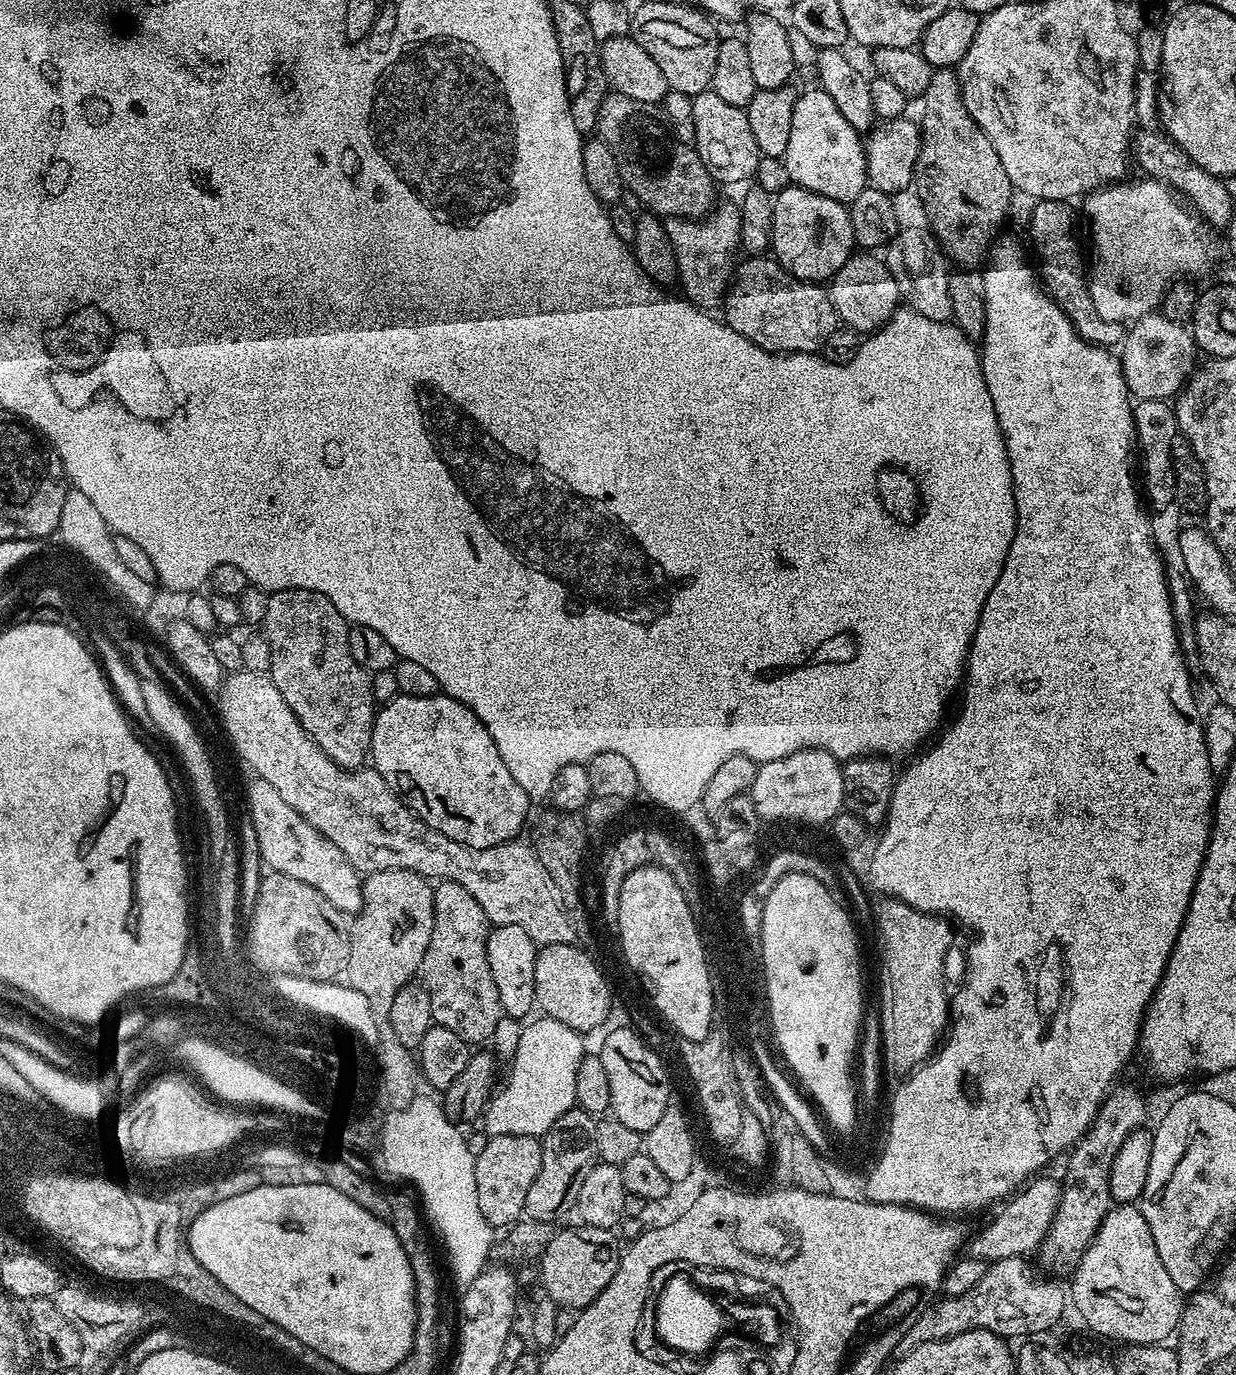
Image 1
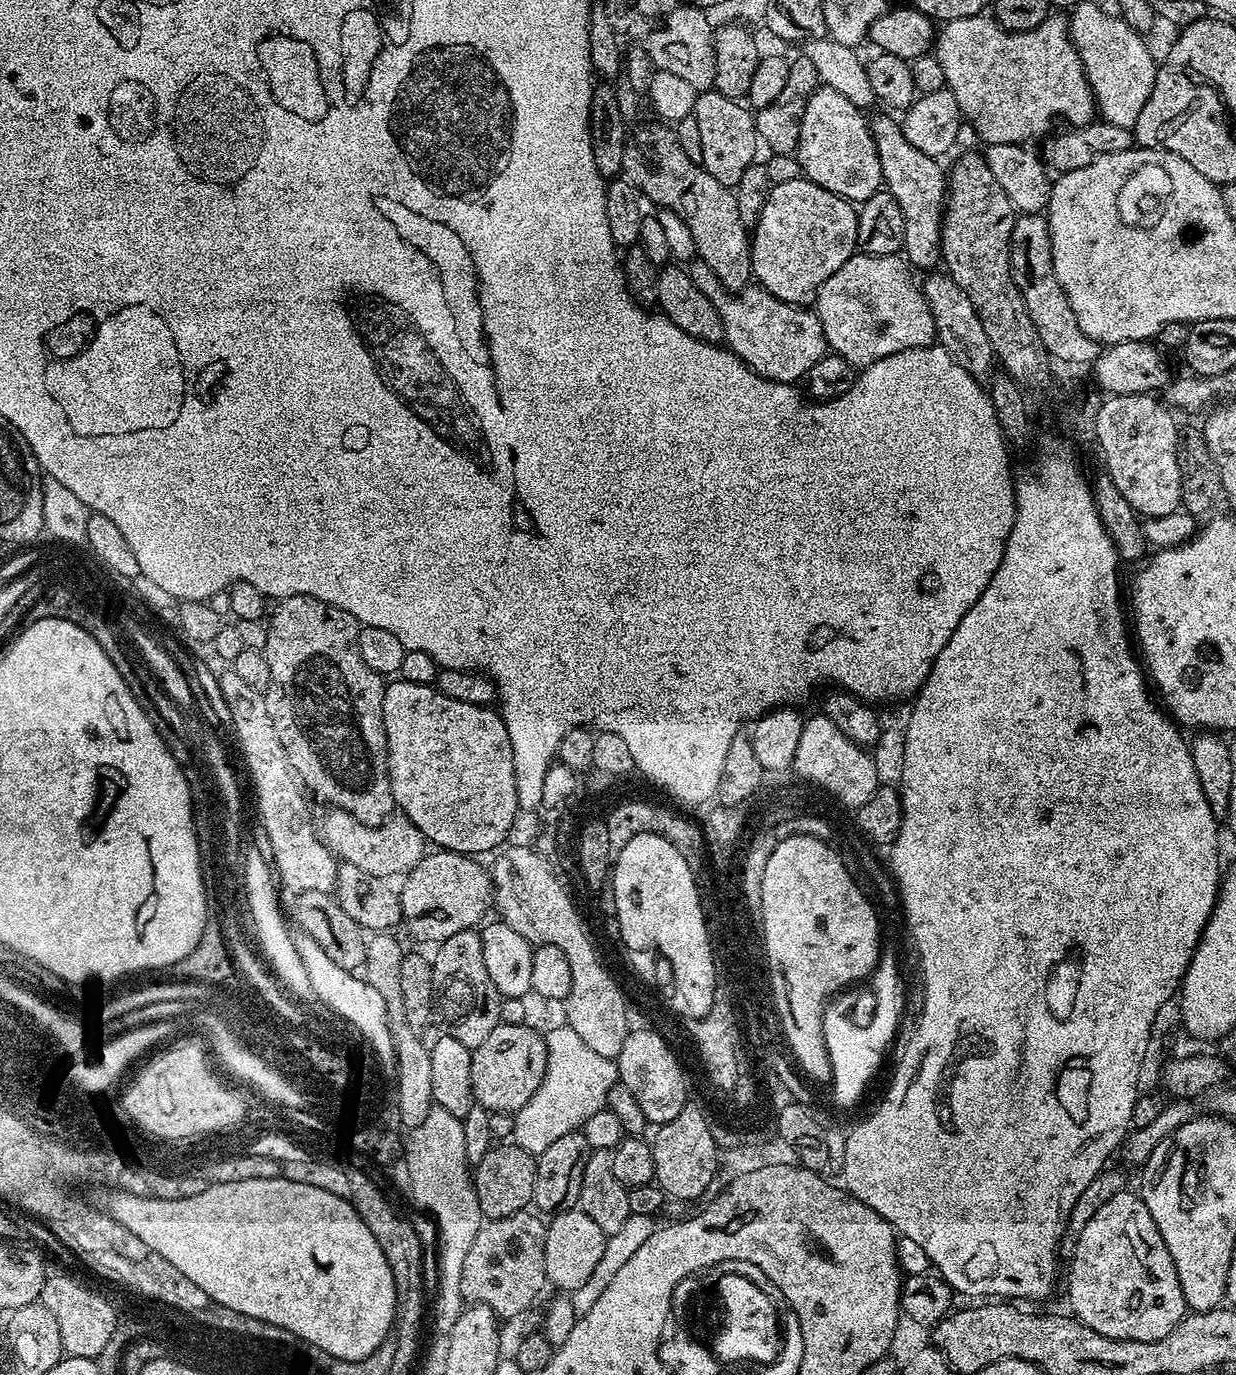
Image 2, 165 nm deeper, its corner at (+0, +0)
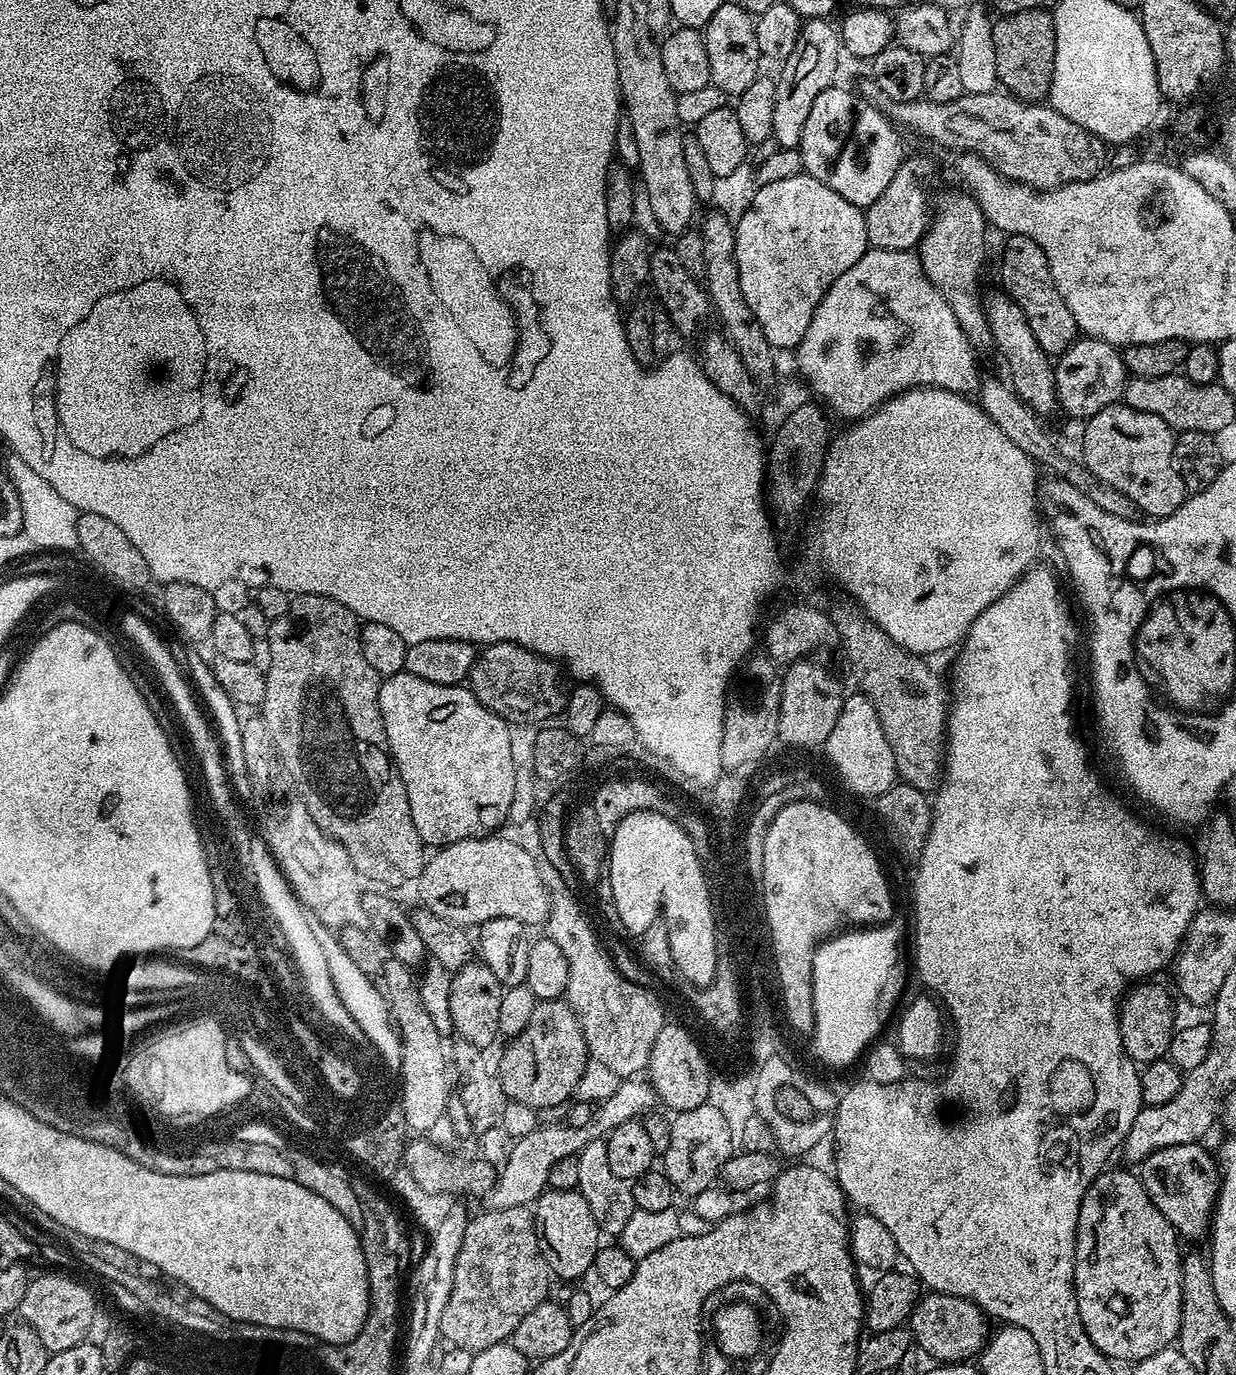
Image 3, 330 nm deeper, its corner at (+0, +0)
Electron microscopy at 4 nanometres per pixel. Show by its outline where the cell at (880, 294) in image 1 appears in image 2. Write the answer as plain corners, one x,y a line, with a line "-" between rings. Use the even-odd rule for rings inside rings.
853,254
837,272
830,274
830,278
822,282
814,305
829,349
835,355
846,358
853,368
863,370
890,354
929,347
937,339
934,317
921,285
912,281
911,274
909,265
899,255
869,258
863,254

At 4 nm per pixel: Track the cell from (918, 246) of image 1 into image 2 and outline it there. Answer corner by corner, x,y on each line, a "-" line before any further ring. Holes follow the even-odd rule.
936,274
927,275
930,277
925,281
923,280
922,291
931,306
939,345
944,347
951,354
951,357
972,377
981,382
987,381
994,370
996,359
976,310
966,294
953,282
951,276
947,274
932,275

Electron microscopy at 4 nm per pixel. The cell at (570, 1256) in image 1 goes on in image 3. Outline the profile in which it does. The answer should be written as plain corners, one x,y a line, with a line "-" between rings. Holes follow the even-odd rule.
557,1188
545,1190
534,1202
534,1215
536,1218
536,1232
540,1235
540,1249
548,1263
549,1273
553,1277
560,1277
571,1282
578,1281
579,1276
584,1276
593,1271
596,1252
602,1245
602,1233
598,1222
594,1222
594,1214
590,1214
590,1205
578,1190
567,1192

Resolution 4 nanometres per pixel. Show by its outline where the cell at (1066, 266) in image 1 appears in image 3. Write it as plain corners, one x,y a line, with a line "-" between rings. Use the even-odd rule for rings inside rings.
1009,235
1004,244
1004,253
1000,256
1000,280
1004,283
1003,291
1022,308
1030,328
1034,332
1038,345
1050,358
1059,358
1078,339
1078,329
1074,314
1066,306
1054,278
1042,246
1029,236

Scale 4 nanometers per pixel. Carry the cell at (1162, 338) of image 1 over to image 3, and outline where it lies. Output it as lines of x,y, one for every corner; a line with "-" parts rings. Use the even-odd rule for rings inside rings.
1077,339
1075,344
1059,356
1054,367
1059,407
1062,412
1064,408
1065,417
1083,422
1087,421
1088,417
1098,414
1098,410
1121,403
1124,385
1130,379
1121,349
1104,340

